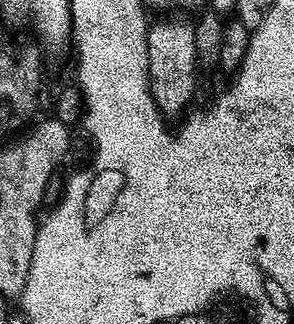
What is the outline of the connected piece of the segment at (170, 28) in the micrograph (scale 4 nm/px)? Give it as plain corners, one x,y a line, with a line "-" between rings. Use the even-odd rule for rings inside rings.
161,20
158,24
150,23
145,33
149,93
157,103
157,111
169,118
180,117
190,107
188,104
197,92
199,67
193,27
192,23
184,24
181,20

